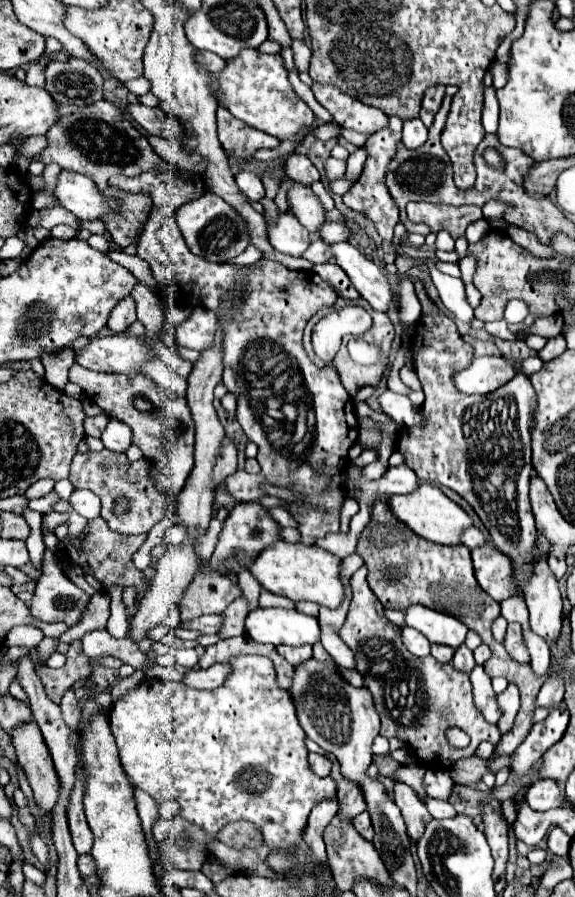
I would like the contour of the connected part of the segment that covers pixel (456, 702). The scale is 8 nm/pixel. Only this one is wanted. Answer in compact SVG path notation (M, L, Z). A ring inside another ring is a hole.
M361 566L353 576L351 576L351 588L353 588L353 600L351 600L351 606L349 606L349 614L347 614L347 620L345 624L341 626L339 630L339 636L341 640L355 652L355 660L357 660L357 670L363 674L365 678L365 688L371 688L371 694L373 694L373 700L375 700L375 706L379 710L379 716L381 716L381 736L385 738L393 738L397 736L399 740L405 740L409 742L413 754L417 756L417 760L421 760L419 764L423 764L425 768L451 768L459 758L465 758L465 756L471 756L477 746L481 742L495 742L495 746L499 744L501 740L501 730L497 728L497 724L489 724L483 714L477 710L475 702L473 702L473 692L471 692L471 682L469 682L469 676L455 670L453 664L439 664L433 656L427 656L427 658L417 658L417 656L411 656L411 654L403 654L405 646L401 644L399 638L393 638L393 636L401 636L399 634L399 626L395 626L393 622L389 622L385 616L383 616L383 604L375 598L375 594L371 592L371 588L367 586L367 568ZM421 692L425 692L425 710L423 710L423 716L421 716ZM449 728L461 728L463 732L467 732L471 736L471 742L467 748L459 750L455 746L451 746L447 742L447 730Z

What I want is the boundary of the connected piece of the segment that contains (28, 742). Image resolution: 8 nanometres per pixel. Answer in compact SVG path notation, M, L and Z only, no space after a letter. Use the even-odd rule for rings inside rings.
M35 722L19 726L11 732L11 740L17 750L19 766L33 788L35 802L43 810L51 812L59 800L59 774L55 774L55 766L39 726Z

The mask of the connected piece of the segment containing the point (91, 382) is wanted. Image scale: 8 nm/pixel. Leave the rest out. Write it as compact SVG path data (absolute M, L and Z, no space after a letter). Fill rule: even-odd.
M73 364L69 372L73 382L83 388L83 392L103 410L109 410L111 416L125 422L133 430L133 444L141 448L143 458L151 464L151 482L155 488L167 496L165 514L175 524L179 520L175 502L179 492L185 486L185 480L193 466L193 442L195 442L195 426L191 420L189 406L185 398L177 398L173 392L161 388L153 380L145 376L121 376L121 374L101 374L87 370L79 364ZM177 454L175 464L171 456Z

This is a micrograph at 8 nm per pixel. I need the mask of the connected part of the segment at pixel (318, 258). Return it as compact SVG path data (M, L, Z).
M313 240L311 246L305 250L303 258L311 260L313 264L323 264L323 262L329 262L331 260L331 246L327 242L321 242L321 240Z

